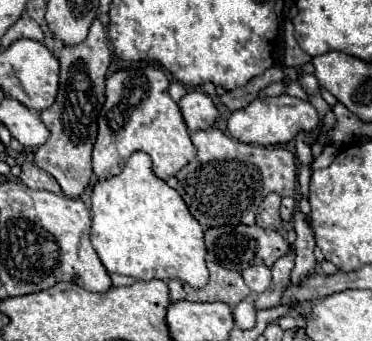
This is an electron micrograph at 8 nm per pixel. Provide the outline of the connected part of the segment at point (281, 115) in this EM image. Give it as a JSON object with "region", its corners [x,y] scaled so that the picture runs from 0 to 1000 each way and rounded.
{"region":[[[753,276],[737,287],[710,287],[710,293],[683,293],[661,317],[624,328],[613,346],[613,387],[645,416],[661,422],[699,422],[699,428],[737,428],[737,422],[769,422],[780,416],[801,381],[839,387],[860,364],[855,328],[833,299],[801,293],[774,276]]]}

